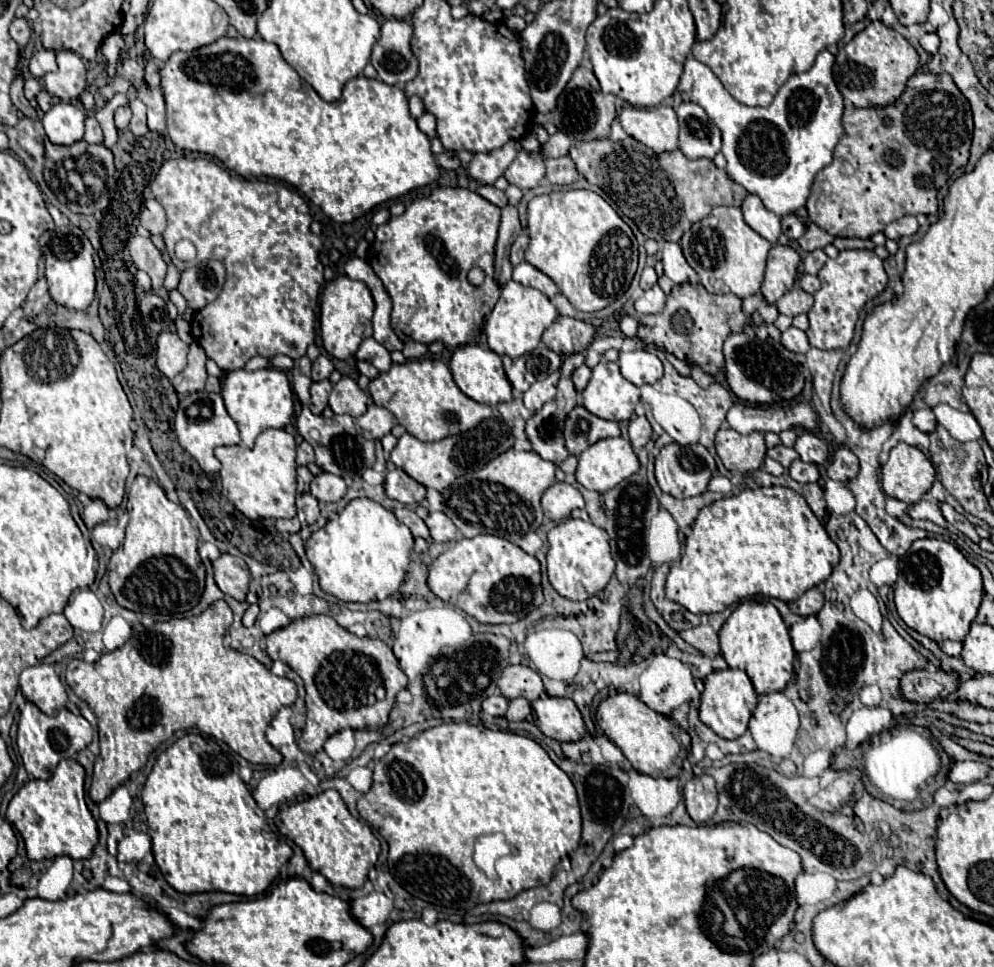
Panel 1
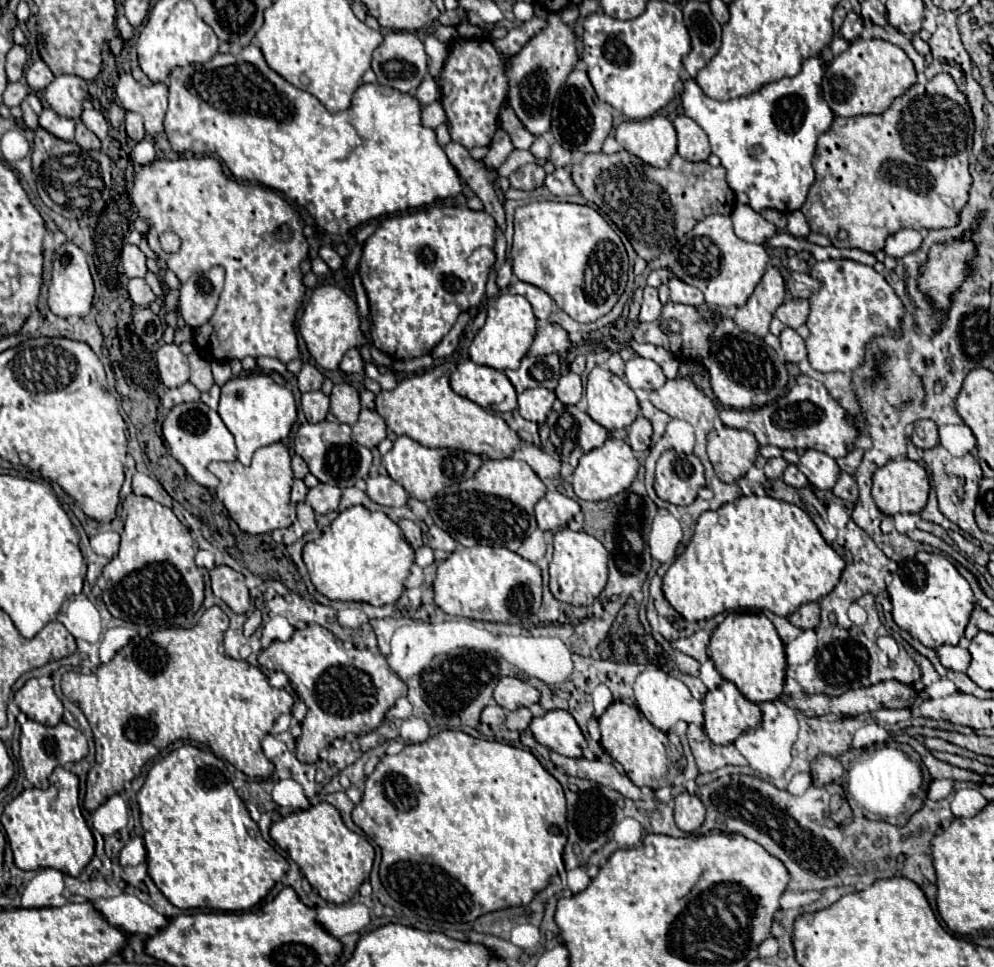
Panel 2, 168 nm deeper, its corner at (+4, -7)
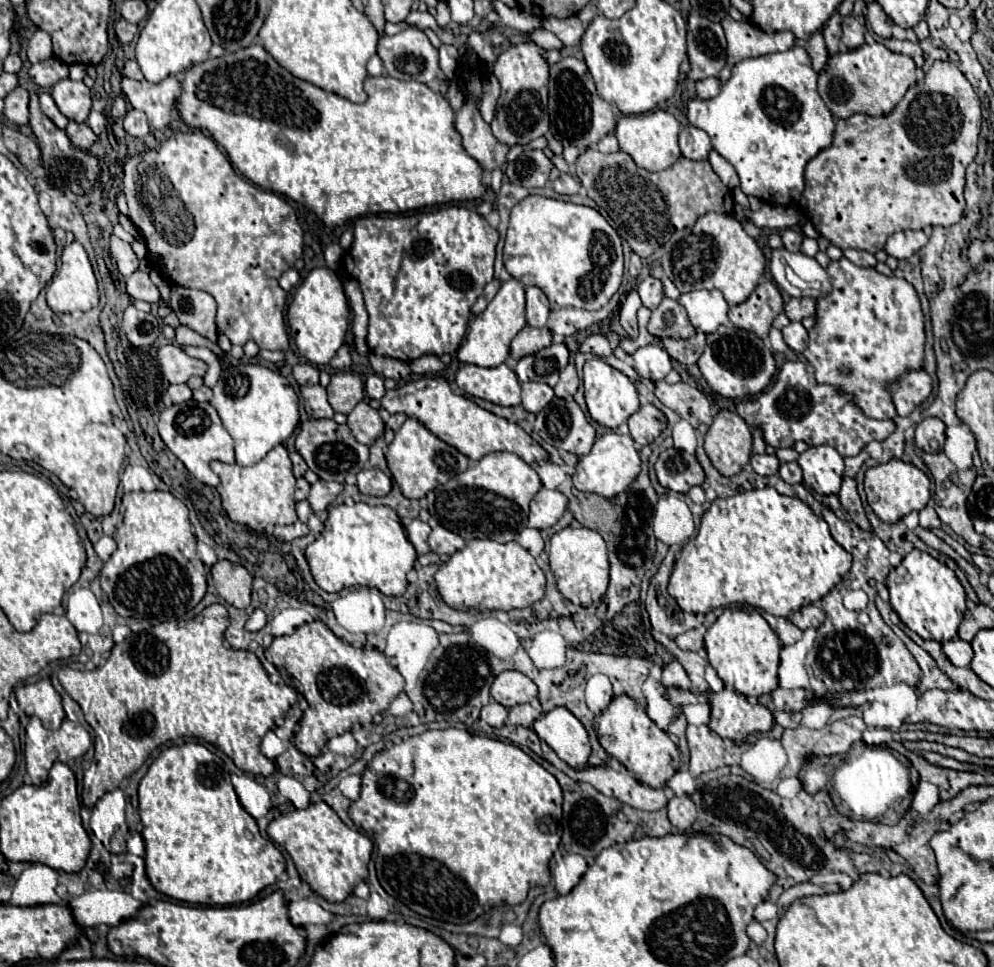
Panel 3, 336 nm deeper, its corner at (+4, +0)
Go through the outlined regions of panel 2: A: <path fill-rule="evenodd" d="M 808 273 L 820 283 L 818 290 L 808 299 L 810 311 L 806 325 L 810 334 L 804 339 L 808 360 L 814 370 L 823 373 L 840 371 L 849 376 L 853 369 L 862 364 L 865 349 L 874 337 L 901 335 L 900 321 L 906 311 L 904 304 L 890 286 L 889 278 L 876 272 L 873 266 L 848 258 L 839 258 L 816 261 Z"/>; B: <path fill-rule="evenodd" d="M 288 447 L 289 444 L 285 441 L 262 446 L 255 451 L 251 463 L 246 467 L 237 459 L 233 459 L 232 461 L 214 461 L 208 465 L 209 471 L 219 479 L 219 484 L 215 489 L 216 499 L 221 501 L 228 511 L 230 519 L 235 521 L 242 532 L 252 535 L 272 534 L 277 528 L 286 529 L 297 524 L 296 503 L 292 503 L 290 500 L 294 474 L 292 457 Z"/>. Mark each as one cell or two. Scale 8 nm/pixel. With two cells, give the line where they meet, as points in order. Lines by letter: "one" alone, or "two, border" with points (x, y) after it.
A: one
B: one

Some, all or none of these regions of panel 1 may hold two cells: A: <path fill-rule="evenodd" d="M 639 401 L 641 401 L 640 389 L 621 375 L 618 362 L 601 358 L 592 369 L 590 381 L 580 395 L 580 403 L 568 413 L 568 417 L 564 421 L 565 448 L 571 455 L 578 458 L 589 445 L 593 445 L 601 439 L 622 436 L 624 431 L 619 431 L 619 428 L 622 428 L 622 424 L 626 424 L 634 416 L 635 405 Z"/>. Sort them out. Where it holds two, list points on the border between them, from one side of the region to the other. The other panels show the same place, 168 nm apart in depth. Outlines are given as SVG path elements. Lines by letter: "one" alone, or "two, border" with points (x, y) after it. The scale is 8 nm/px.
A: two, border (580, 401), (590, 412), (602, 418), (615, 420), (621, 424)

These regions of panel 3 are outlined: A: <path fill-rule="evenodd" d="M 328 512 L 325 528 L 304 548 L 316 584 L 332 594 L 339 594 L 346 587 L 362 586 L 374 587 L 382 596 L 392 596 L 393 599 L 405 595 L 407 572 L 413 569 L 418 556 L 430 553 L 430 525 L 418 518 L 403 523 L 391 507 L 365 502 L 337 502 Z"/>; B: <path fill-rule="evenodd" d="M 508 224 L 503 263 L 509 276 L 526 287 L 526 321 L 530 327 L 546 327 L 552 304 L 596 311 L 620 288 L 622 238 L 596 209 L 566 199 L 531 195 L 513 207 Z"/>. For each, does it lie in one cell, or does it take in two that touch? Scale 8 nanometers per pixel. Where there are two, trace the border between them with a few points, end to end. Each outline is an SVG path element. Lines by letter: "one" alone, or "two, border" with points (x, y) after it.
A: two, border (405, 523), (403, 528), (418, 555)
B: two, border (526, 287), (536, 286), (551, 304)

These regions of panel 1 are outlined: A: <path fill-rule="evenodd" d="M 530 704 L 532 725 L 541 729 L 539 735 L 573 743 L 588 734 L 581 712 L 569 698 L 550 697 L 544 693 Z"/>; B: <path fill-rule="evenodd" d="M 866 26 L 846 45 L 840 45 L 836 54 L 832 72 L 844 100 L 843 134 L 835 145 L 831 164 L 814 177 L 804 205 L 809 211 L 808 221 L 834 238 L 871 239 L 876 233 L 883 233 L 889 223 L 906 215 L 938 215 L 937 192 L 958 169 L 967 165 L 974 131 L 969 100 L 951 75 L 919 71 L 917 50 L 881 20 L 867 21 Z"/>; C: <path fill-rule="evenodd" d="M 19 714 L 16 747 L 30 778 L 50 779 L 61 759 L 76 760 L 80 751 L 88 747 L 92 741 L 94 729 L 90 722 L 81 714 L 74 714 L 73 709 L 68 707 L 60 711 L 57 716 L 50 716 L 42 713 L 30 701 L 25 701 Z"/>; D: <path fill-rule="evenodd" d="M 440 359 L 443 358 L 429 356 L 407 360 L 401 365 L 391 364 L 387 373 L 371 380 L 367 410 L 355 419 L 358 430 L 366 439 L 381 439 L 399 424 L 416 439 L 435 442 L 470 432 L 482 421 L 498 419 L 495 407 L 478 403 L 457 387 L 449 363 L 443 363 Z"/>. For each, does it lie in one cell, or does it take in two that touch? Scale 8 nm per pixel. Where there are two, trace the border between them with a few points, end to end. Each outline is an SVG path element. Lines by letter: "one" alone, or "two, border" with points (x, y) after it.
A: one
B: two, border (918, 71), (906, 81), (902, 93), (885, 106), (858, 107), (850, 101), (844, 100)
C: one
D: two, border (369, 401), (384, 406), (394, 417), (396, 423)

